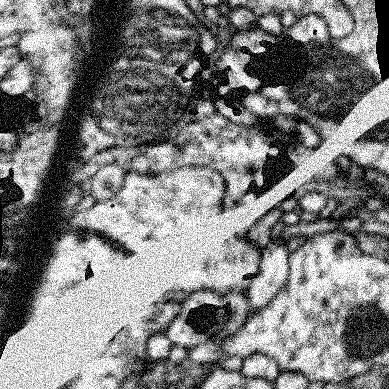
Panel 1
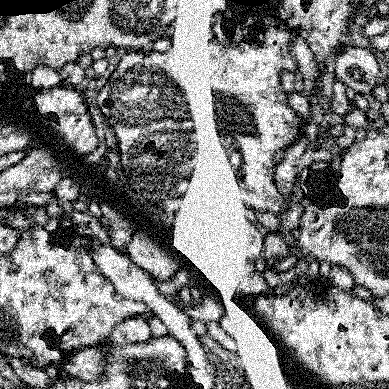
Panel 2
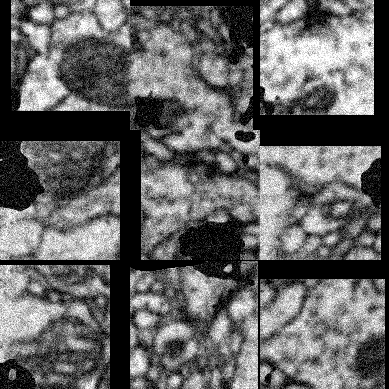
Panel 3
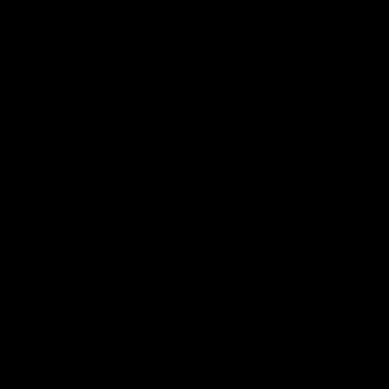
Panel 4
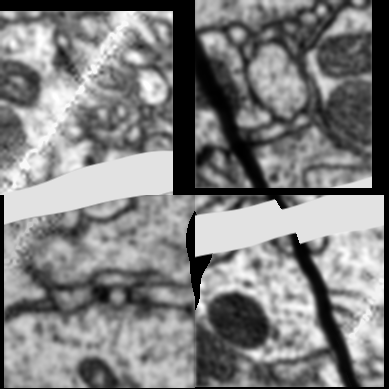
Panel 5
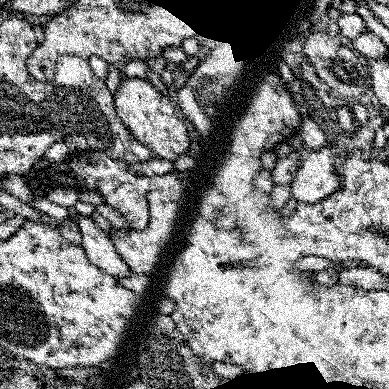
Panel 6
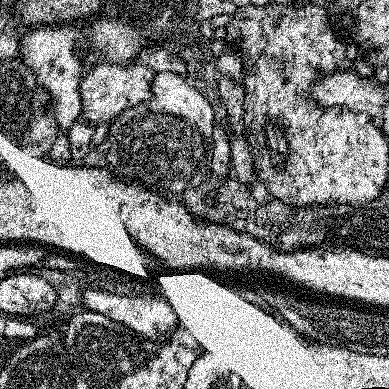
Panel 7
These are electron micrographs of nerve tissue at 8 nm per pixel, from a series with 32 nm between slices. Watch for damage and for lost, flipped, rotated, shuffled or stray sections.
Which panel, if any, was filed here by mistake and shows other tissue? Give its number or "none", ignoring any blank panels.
7

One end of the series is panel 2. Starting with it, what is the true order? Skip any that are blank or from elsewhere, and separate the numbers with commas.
2, 3, 1, 6, 5

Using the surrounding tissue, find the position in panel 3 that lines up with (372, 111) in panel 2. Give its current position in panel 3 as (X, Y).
(167, 388)

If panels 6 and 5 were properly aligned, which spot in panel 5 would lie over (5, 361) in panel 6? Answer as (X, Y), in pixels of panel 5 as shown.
(227, 359)

